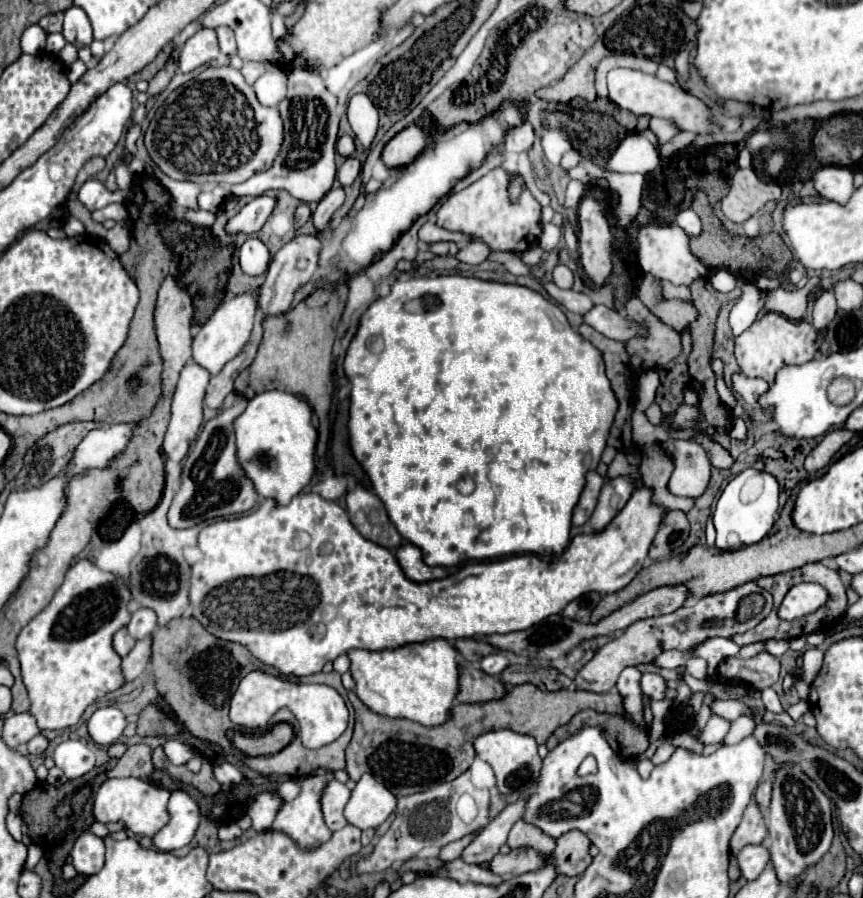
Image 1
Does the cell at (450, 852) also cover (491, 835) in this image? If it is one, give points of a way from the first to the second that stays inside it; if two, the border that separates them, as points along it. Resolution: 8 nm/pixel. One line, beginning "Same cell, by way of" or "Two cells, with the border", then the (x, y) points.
Two cells, with the border (462, 857), (464, 850), (474, 841), (474, 838), (476, 838), (478, 834), (482, 833), (483, 828)

